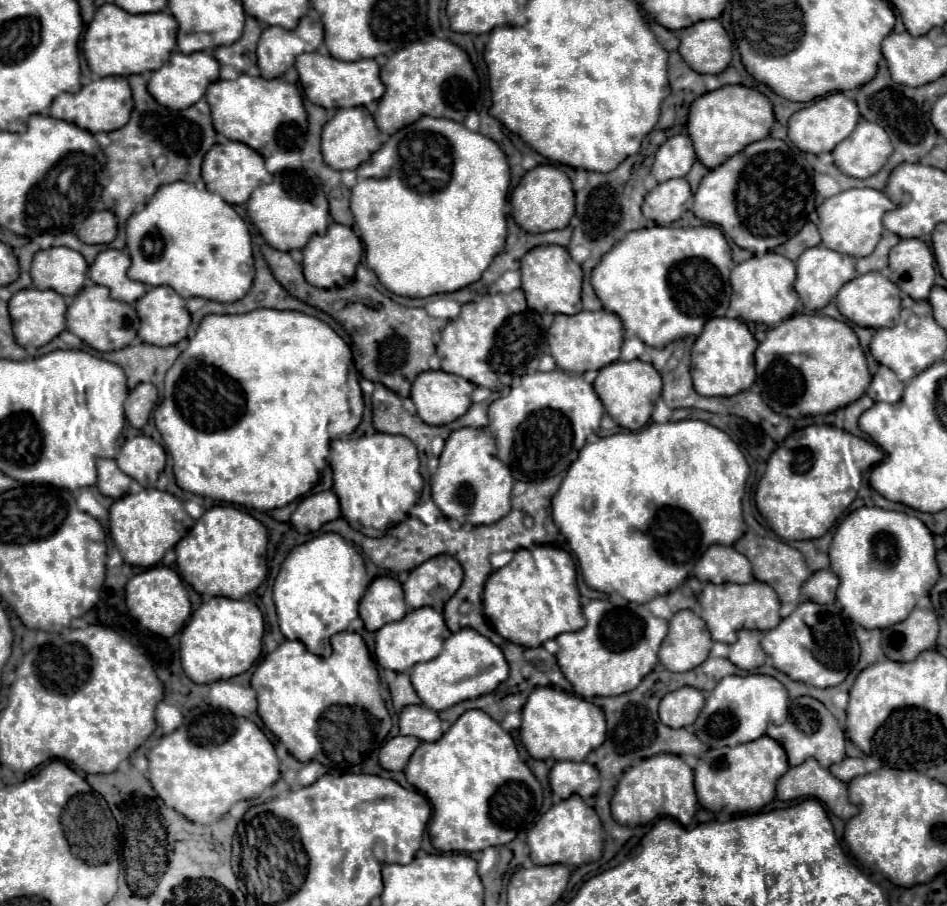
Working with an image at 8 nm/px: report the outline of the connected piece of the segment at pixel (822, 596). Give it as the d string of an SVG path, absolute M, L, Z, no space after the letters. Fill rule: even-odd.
M817 570L813 576L803 584L803 596L817 604L831 604L837 592L837 576L829 570Z

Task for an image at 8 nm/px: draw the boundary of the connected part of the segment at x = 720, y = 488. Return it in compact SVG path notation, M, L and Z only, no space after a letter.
M681 420L681 422L665 422L665 424L649 424L643 430L627 432L627 434L613 434L613 436L595 437L589 439L585 448L581 448L579 458L571 464L567 476L561 482L559 492L553 496L553 522L561 530L561 534L567 538L571 550L575 552L583 580L589 588L605 592L605 594L619 594L621 598L637 604L645 604L655 596L667 594L669 590L677 588L693 570L699 556L709 548L711 544L729 544L733 546L737 538L745 532L745 522L741 514L741 498L745 492L745 482L749 476L749 464L737 444L719 428L701 422L701 420Z

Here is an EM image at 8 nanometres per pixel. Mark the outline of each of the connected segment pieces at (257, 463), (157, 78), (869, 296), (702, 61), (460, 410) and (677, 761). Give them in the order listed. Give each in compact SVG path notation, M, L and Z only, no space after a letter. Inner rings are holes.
M259 308L247 314L235 314L235 316L217 316L209 314L201 320L197 334L189 340L185 352L175 360L175 364L167 370L165 376L165 392L163 400L155 410L155 424L157 430L163 436L165 448L169 454L173 454L173 472L177 478L177 484L183 490L189 490L197 496L211 498L217 502L247 506L255 510L273 510L287 506L289 502L305 496L311 492L313 484L319 478L319 468L322 468L323 461L329 452L331 438L339 434L351 434L359 426L359 412L363 412L363 394L359 388L359 374L353 366L351 348L347 342L333 332L325 322L319 318L307 316L303 312L291 312L291 310L269 310ZM351 394L359 394L359 412L345 412L345 406L351 404Z
M173 52L169 62L151 74L147 88L159 104L173 108L173 110L181 110L181 108L189 108L195 102L199 102L205 96L209 84L213 84L217 80L219 80L219 62L211 54L207 54L207 52L193 52L193 54Z
M869 272L849 280L841 292L837 292L837 308L839 312L853 324L865 328L889 328L897 324L897 316L901 312L901 292L899 288L881 272Z
M703 20L679 32L679 54L699 74L721 74L731 64L733 44L719 20Z
M427 370L427 372L421 372L421 376L417 376L417 380L413 382L411 400L417 406L417 416L425 424L443 426L443 424L451 424L453 420L457 420L467 412L467 408L471 406L473 390L475 390L475 384L471 384L469 380L457 374L449 374L443 370Z
M657 754L643 760L639 766L627 770L617 782L615 794L611 798L611 814L619 824L641 826L649 824L659 816L669 816L689 826L697 811L697 796L693 788L693 770L685 764L681 756Z

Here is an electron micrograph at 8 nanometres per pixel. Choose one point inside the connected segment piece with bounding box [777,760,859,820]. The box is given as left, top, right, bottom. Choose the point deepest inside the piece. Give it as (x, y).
(809, 779)

